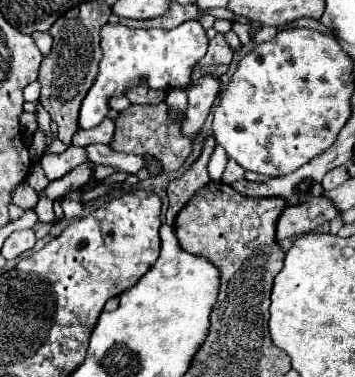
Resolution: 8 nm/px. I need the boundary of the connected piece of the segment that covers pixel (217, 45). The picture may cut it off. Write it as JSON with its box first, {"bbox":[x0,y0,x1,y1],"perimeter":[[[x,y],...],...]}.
{"bbox":[194,33,232,69],"perimeter":[[[218,33],[214,39],[210,39],[206,57],[198,65],[194,65],[194,69],[210,67],[210,65],[230,65],[230,63],[232,63],[232,47],[226,43],[224,35]]]}

